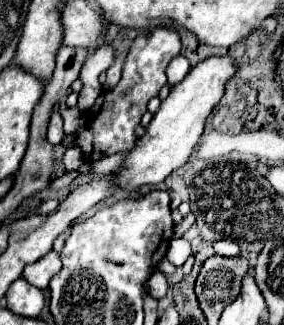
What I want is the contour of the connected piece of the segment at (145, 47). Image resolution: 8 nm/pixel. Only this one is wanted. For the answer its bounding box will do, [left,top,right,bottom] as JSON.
[63,28,181,162]

